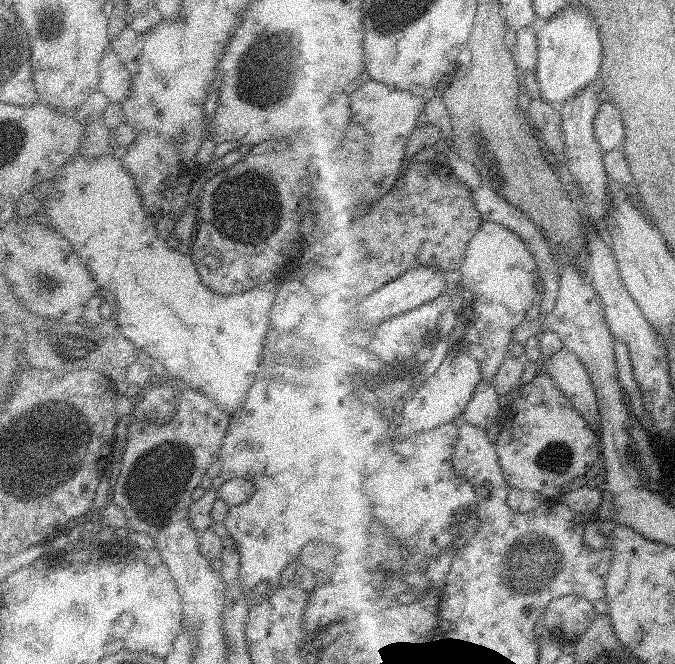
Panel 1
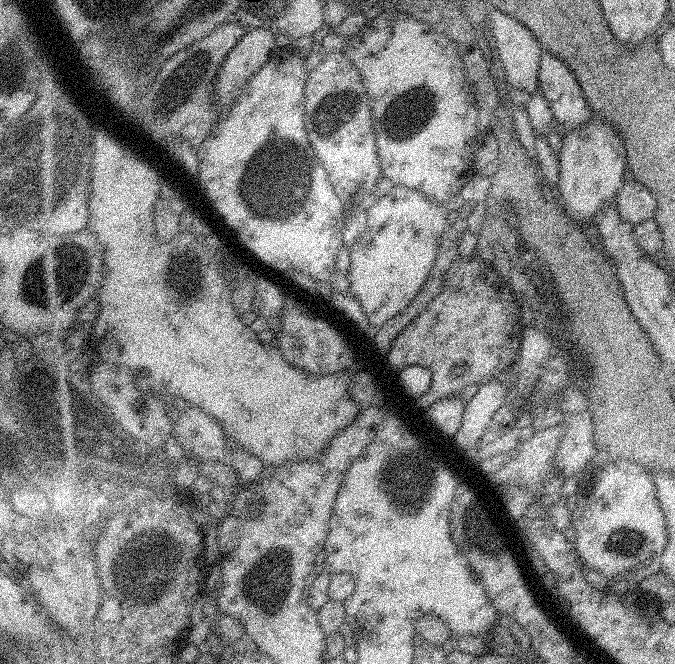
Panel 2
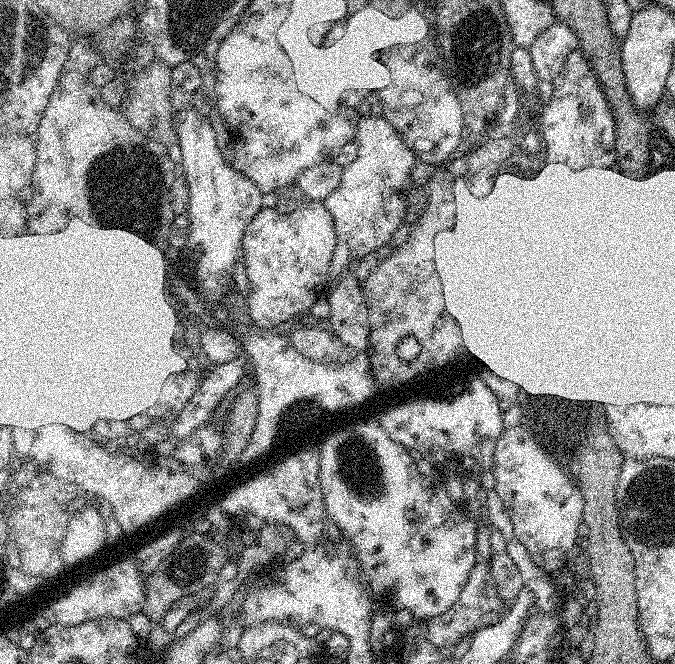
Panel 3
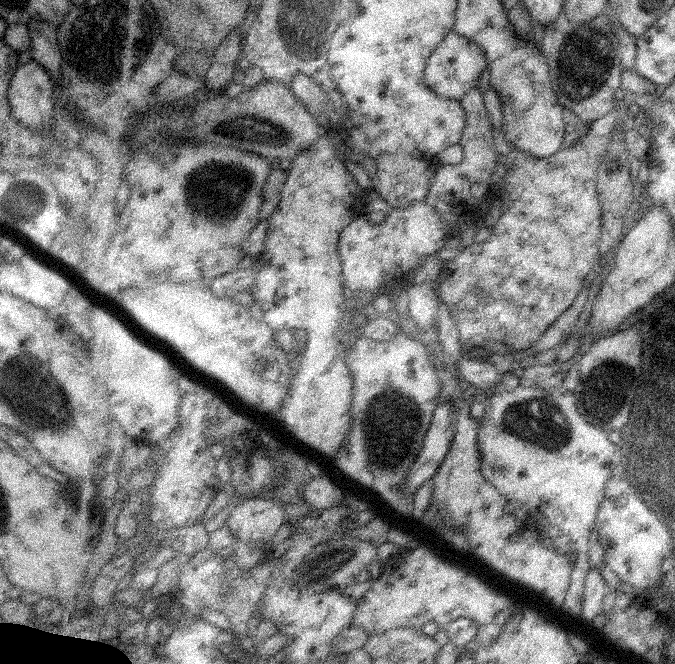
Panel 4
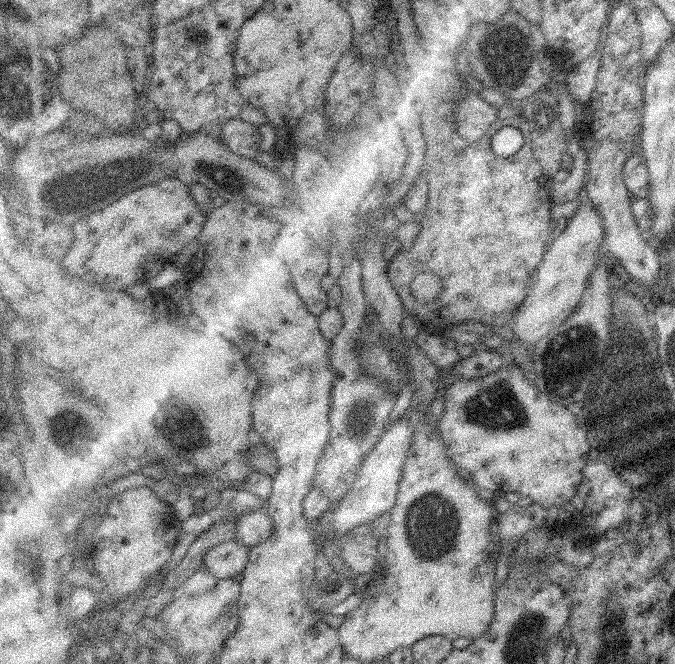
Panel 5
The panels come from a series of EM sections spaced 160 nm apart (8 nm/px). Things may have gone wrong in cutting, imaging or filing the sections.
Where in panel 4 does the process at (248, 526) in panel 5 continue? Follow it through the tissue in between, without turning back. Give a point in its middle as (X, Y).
(322, 493)

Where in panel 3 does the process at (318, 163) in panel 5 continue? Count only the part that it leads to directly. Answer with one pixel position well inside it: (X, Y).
(317, 184)

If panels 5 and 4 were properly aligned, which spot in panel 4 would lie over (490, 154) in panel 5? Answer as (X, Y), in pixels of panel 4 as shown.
(557, 173)

